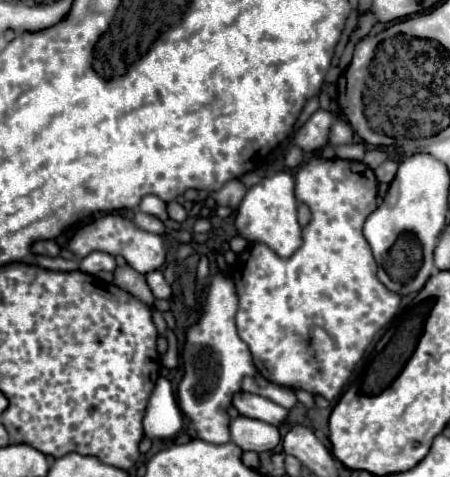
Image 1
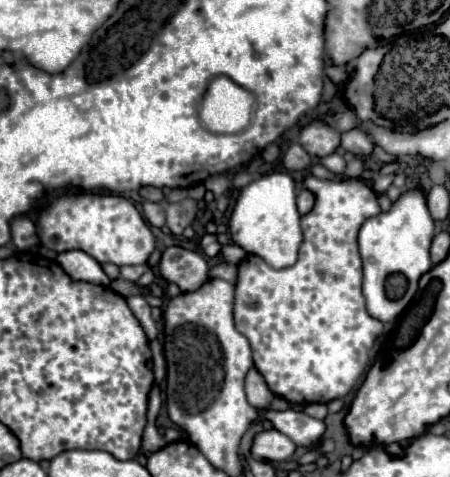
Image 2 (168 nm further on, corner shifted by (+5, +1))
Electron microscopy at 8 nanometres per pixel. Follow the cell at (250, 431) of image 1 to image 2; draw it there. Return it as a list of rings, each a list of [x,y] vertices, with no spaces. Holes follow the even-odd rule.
[[[276,429],[260,431],[254,435],[254,443],[250,447],[252,457],[266,461],[286,461],[296,449],[296,443],[290,441],[284,433]]]

